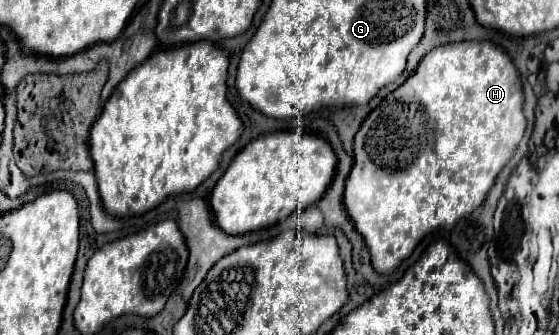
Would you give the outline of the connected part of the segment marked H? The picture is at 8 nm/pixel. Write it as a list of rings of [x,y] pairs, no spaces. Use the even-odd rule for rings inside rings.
[[[463,41],[427,53],[415,73],[369,113],[353,143],[353,169],[345,183],[343,203],[371,251],[375,271],[395,271],[427,233],[441,227],[451,229],[461,217],[475,211],[519,147],[525,127],[523,85],[501,47],[491,41]]]

